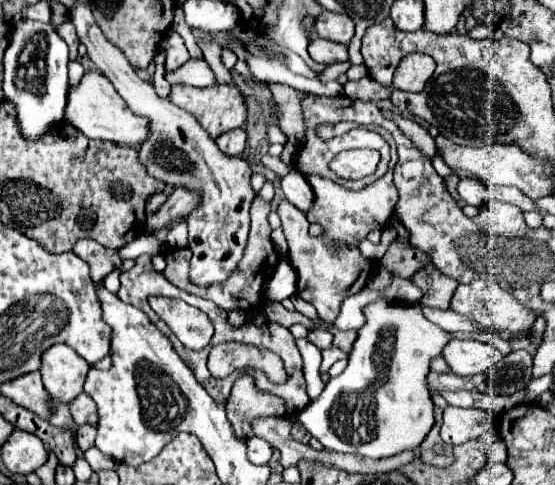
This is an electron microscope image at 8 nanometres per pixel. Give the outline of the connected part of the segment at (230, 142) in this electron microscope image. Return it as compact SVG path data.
M236 128L230 132L224 132L220 138L216 138L218 148L228 154L228 156L238 156L244 152L244 144L246 144L246 132L244 128Z

